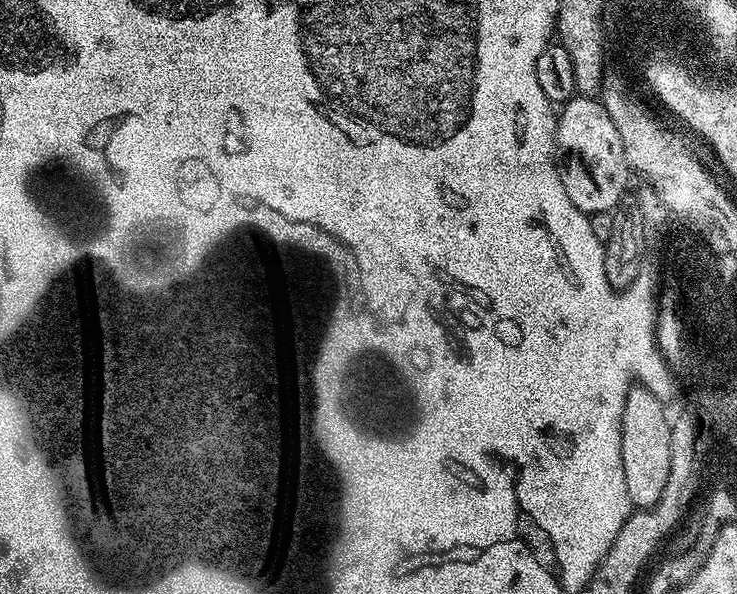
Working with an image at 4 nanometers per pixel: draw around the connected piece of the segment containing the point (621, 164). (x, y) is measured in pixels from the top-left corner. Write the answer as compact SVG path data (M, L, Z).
M573 95L561 108L556 118L556 146L562 186L580 212L612 212L629 191L630 167L622 135L603 103L591 95Z

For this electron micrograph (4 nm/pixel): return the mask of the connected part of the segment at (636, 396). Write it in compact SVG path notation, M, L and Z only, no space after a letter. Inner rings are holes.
M642 386L629 389L622 412L622 474L626 474L626 494L633 509L655 508L666 490L674 463L674 424L664 413L665 401Z

